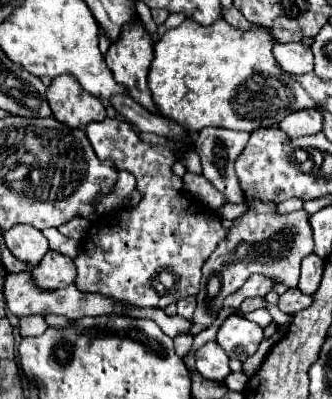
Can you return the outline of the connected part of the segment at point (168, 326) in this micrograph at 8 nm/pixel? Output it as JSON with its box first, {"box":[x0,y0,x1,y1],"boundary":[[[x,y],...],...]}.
{"box":[123,307,191,337],"boundary":[[[129,307],[127,311],[123,311],[123,315],[153,319],[163,329],[163,333],[169,335],[169,337],[175,337],[179,333],[189,333],[189,327],[191,327],[191,321],[187,321],[179,315],[169,317],[169,315],[165,315],[163,309],[133,309],[133,307]]]}

